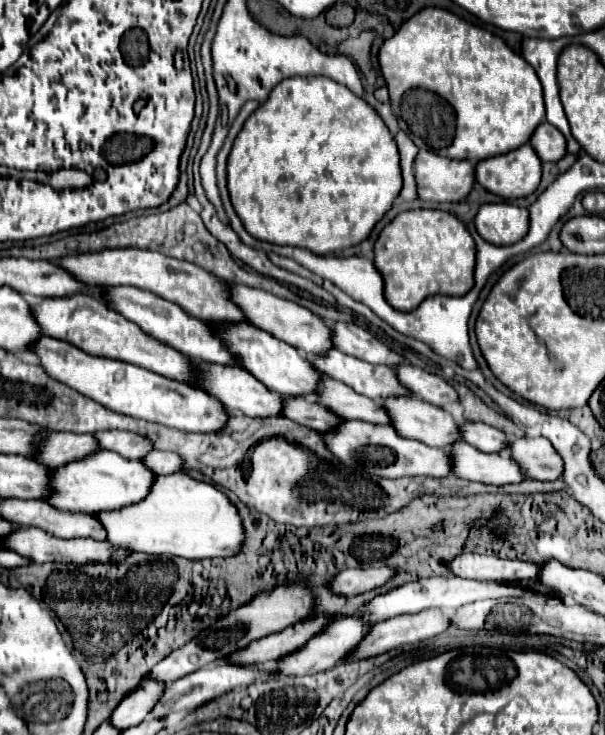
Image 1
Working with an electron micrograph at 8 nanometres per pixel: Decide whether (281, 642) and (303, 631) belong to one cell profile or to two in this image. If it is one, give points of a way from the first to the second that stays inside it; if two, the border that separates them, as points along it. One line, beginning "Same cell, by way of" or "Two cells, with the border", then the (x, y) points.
Same cell, by way of (292, 640)

